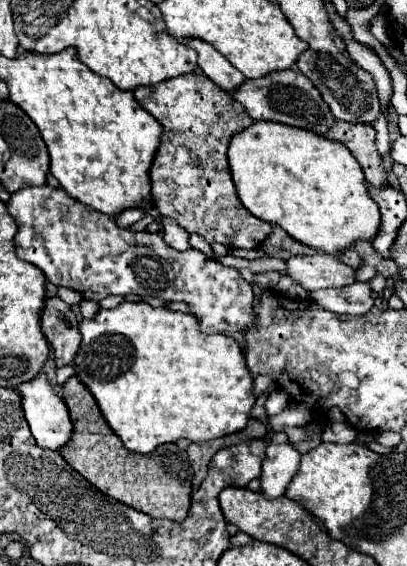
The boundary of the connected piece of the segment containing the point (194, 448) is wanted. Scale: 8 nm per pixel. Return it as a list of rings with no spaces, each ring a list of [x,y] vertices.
[[[227,437],[225,439],[215,439],[215,441],[205,441],[205,443],[191,443],[187,447],[187,455],[189,455],[189,461],[191,461],[191,467],[195,471],[195,477],[193,477],[193,489],[197,489],[201,485],[201,481],[205,479],[207,475],[207,465],[211,461],[211,457],[227,445]]]

